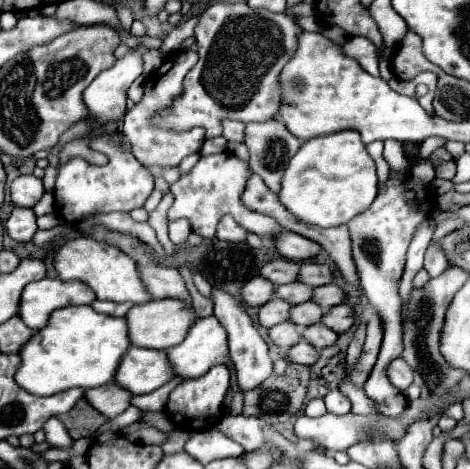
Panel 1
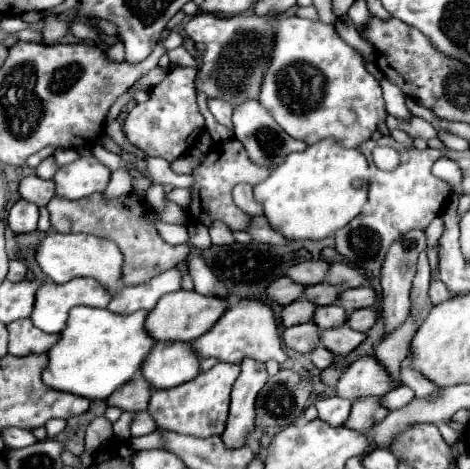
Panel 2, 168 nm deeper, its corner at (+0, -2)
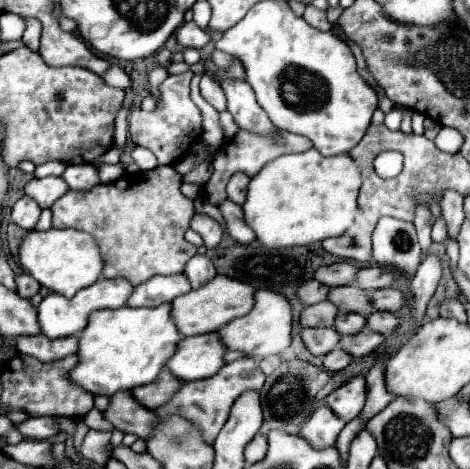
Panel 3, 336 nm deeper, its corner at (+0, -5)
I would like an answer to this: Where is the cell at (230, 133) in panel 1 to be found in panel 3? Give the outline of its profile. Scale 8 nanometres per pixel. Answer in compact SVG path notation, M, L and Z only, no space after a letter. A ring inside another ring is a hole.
M203 75L201 79L201 95L207 103L211 103L219 113L227 109L227 99L225 99L225 93L221 89L221 85L217 85L213 81L211 75Z

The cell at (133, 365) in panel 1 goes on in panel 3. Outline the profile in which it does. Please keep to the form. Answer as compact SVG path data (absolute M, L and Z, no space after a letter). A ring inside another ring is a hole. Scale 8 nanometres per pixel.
M217 333L185 337L185 339L179 341L175 355L167 361L167 369L171 371L171 375L175 375L183 383L185 381L197 381L197 379L203 379L203 377L211 377L223 365L223 353L225 353L225 347L219 343Z

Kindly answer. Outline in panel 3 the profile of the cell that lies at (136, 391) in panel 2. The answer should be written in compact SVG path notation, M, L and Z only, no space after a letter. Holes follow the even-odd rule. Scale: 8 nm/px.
M163 369L153 383L147 383L147 385L131 389L131 395L143 407L155 411L155 407L161 407L163 403L167 403L167 399L171 399L171 395L175 393L177 385L181 385L181 381L175 379L167 369Z

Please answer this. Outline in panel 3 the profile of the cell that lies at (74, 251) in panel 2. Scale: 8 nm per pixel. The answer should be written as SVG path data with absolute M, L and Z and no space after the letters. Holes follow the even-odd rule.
M49 229L49 231L29 231L19 247L19 259L25 273L35 277L47 289L73 297L79 289L95 283L103 273L103 257L89 233L75 229Z

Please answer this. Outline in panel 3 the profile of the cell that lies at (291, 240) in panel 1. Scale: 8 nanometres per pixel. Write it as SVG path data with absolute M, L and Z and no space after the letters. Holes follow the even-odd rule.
M225 201L221 207L221 213L227 221L227 229L229 229L229 235L243 243L243 245L249 245L255 241L255 231L245 223L245 215L243 215L243 209L231 201Z

